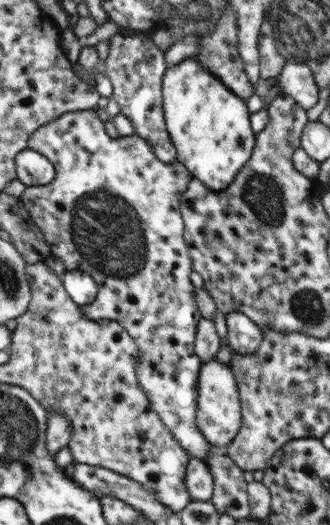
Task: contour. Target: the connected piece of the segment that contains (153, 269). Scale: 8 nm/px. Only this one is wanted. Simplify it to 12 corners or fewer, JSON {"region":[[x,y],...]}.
{"region":[[96,109],[29,139],[57,171],[23,206],[87,319],[138,344],[138,382],[191,457],[201,320],[189,168]]}

